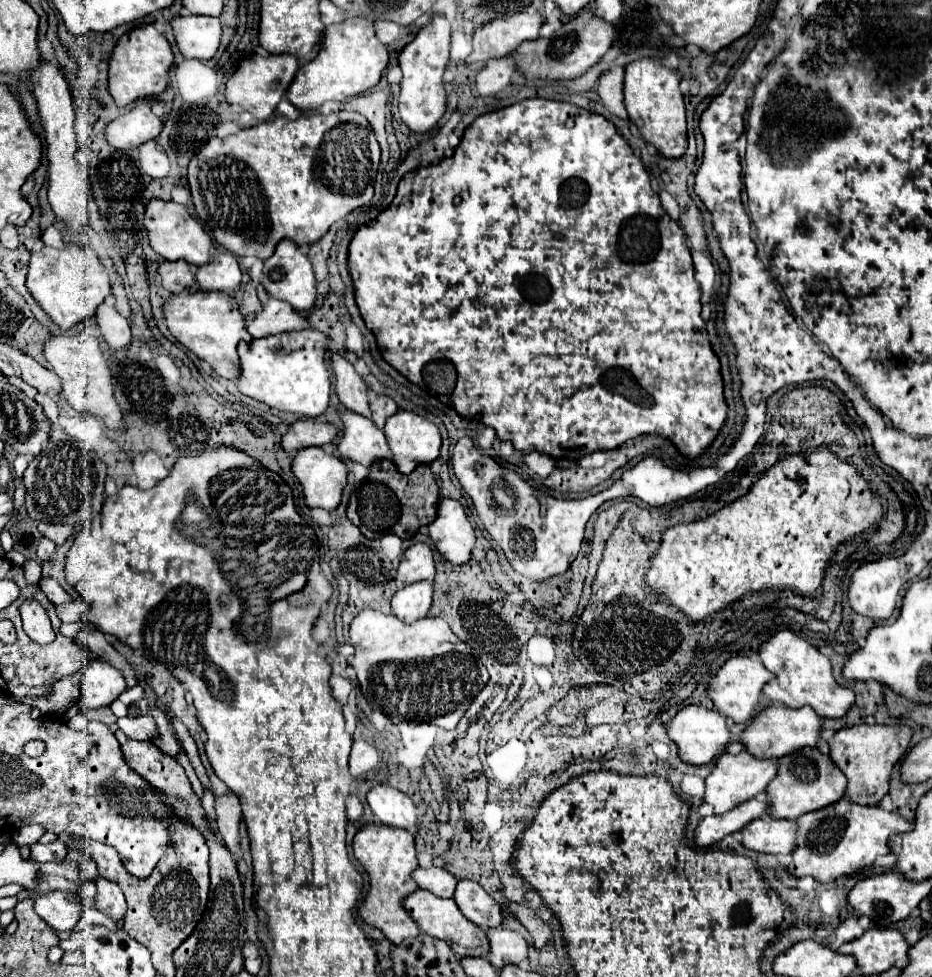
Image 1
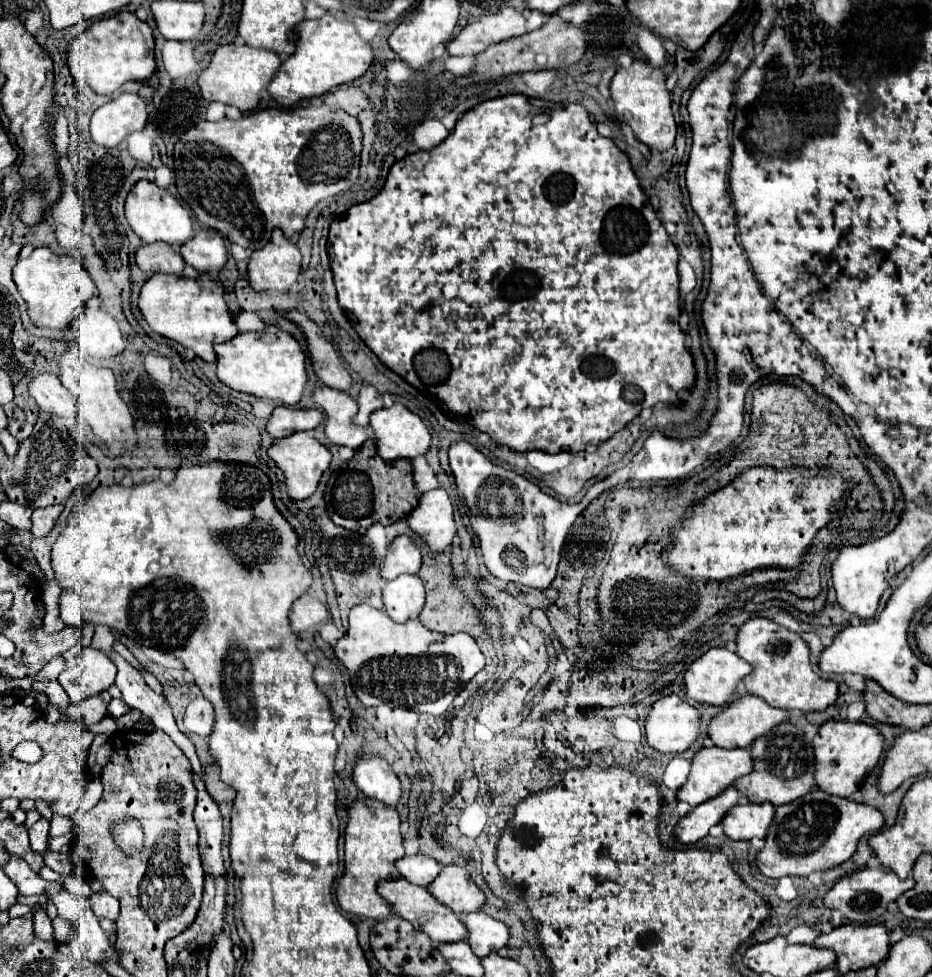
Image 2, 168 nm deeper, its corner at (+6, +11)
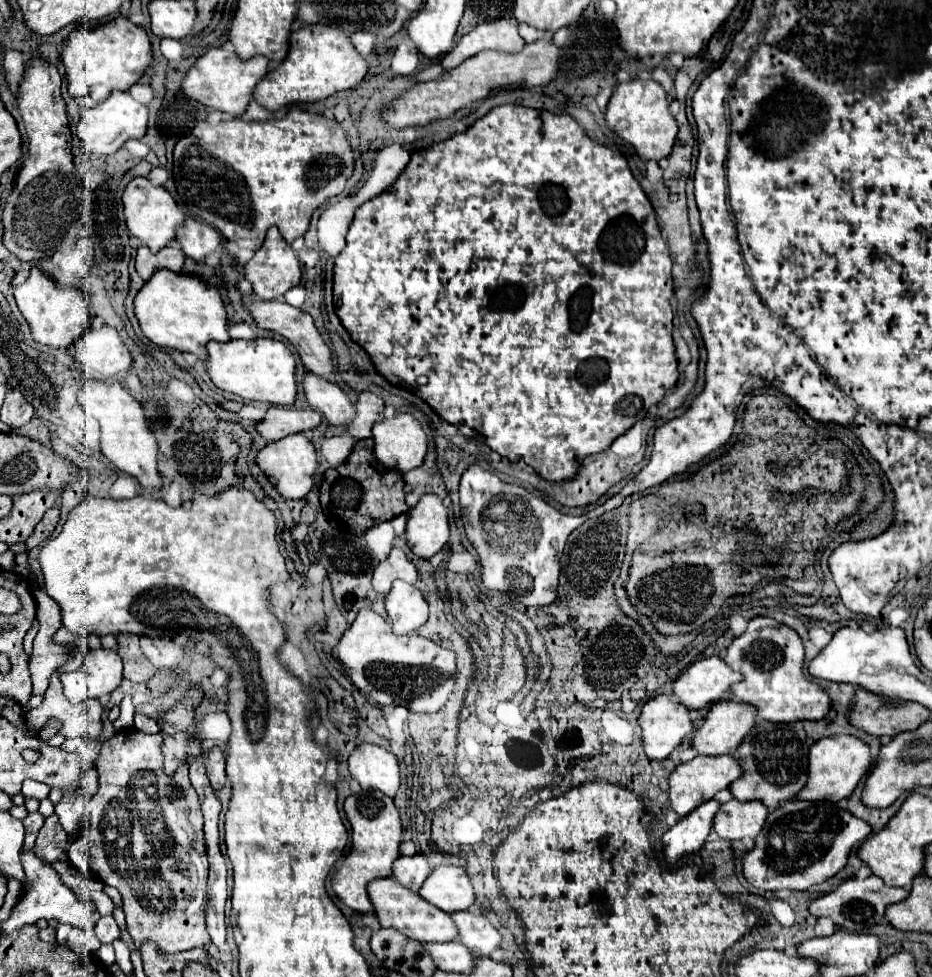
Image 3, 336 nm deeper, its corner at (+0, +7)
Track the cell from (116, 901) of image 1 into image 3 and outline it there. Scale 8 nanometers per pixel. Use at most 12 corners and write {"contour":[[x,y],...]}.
{"contour":[[112,914],[100,916],[96,936],[102,944],[120,936],[120,926]]}

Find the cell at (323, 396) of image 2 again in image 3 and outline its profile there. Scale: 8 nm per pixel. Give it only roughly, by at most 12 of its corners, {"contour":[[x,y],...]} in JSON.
{"contour":[[308,374],[308,404],[332,426],[346,428],[356,406],[338,384]]}

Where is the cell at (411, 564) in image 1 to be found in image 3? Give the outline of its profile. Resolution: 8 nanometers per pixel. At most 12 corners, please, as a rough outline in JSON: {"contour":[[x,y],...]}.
{"contour":[[404,550],[390,556],[374,570],[372,586],[388,594],[394,580],[416,582],[418,570]]}

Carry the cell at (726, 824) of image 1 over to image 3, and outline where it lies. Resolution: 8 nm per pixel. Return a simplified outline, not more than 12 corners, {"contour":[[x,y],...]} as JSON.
{"contour":[[704,802],[662,836],[676,862],[702,848],[722,804]]}

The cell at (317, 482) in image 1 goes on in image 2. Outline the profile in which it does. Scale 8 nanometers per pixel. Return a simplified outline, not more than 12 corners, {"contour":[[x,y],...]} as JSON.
{"contour":[[310,432],[268,448],[292,500],[316,492],[332,454]]}

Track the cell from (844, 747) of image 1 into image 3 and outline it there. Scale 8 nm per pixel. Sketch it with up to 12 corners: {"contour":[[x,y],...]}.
{"contour":[[836,734],[810,748],[800,800],[848,798],[872,768],[870,746]]}

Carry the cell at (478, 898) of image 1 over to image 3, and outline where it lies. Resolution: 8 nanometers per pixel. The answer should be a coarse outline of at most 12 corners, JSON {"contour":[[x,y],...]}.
{"contour":[[438,866],[418,894],[452,914],[476,896],[460,866]]}

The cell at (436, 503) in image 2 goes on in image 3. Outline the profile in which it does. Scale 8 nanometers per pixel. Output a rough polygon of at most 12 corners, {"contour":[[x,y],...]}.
{"contour":[[424,494],[408,512],[406,540],[420,558],[450,538],[448,508]]}

